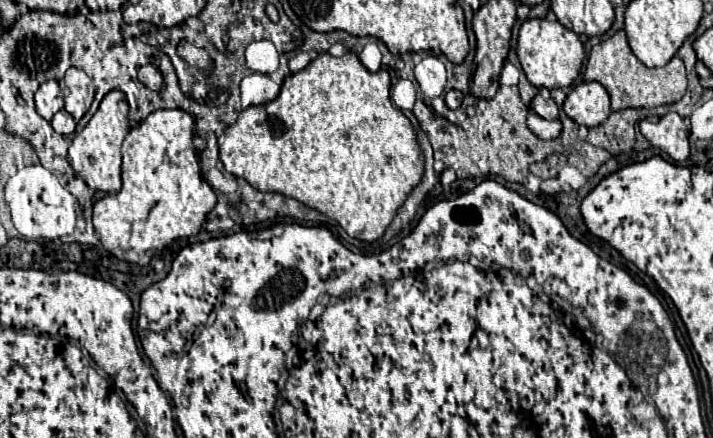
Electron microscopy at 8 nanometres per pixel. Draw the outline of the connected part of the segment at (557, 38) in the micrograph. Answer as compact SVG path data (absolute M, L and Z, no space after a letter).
M527 19L519 29L517 57L531 85L535 85L537 89L557 89L569 87L577 79L581 65L585 61L585 49L579 35L575 31L565 29L559 21Z

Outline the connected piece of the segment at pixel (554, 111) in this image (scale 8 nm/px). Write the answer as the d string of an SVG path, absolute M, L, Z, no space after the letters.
M539 93L531 101L531 109L543 119L557 119L557 115L559 115L559 109L557 109L555 101L553 99L543 99L543 95L539 95Z

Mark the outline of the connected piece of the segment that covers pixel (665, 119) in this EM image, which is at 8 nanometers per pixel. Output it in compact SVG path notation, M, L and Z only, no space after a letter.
M667 113L657 123L641 121L639 129L653 147L667 153L673 161L681 163L689 157L689 129L677 113Z

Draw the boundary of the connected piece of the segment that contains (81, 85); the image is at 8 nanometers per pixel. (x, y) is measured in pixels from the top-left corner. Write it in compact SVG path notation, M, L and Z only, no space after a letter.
M71 67L67 69L63 83L65 83L65 111L69 111L73 119L79 121L93 103L91 79L85 75L85 71Z

